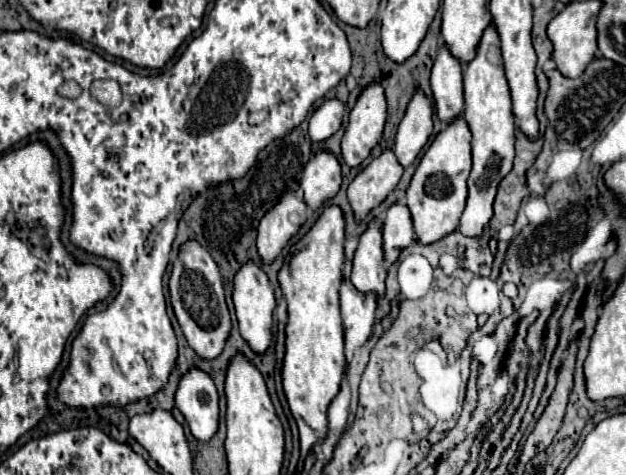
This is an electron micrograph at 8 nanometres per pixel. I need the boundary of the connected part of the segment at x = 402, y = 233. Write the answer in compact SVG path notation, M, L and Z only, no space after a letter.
M391 205L389 211L383 217L383 253L389 263L395 263L399 259L399 251L405 247L411 247L415 243L415 231L411 223L409 209L405 205Z

